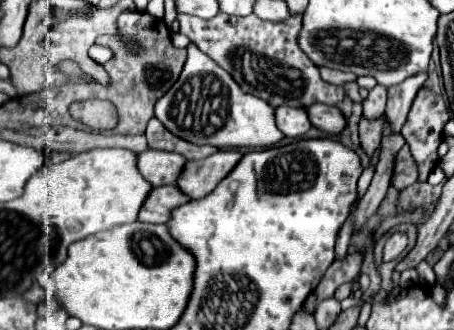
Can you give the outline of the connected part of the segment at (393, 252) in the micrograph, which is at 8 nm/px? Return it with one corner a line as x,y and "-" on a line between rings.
401,231
393,233
393,235
387,239
387,243
385,243
383,261
393,261
393,259
397,259
397,257
403,253
405,247
407,247
407,235
401,233

